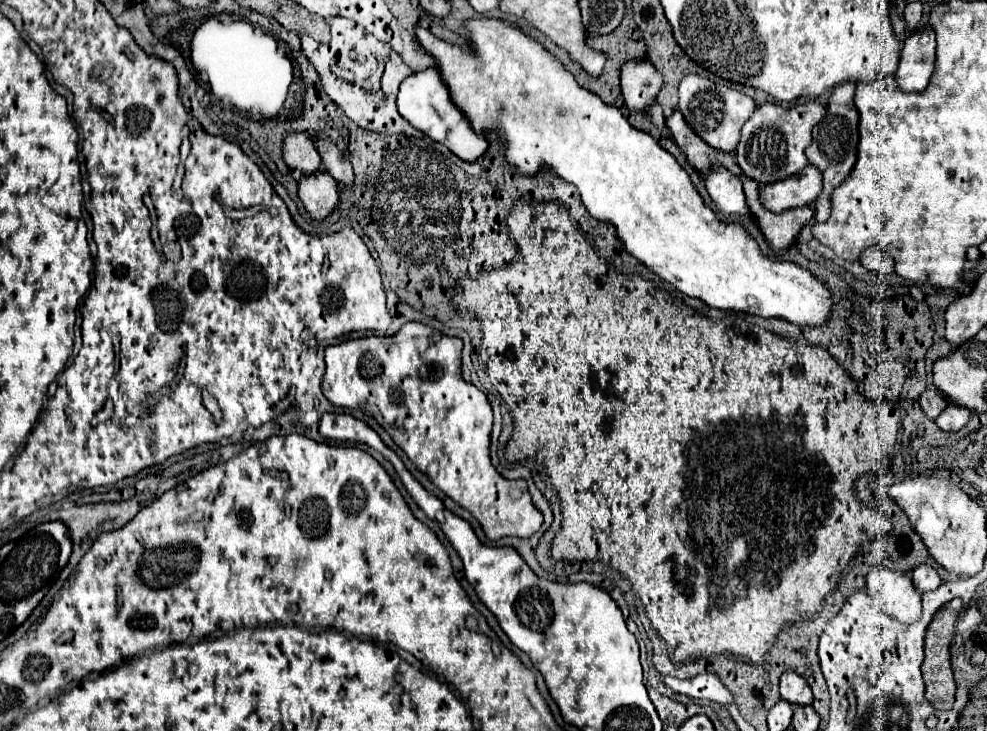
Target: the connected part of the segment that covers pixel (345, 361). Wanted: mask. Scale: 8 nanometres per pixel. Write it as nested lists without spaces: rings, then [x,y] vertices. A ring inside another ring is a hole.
[[[406,323],[392,337],[366,337],[340,345],[326,347],[326,373],[322,379],[322,391],[328,401],[348,409],[362,409],[372,415],[394,439],[394,443],[408,455],[408,459],[424,473],[426,465],[438,461],[440,473],[436,485],[460,507],[468,509],[484,527],[490,541],[502,537],[532,537],[540,525],[542,515],[532,505],[524,479],[508,481],[490,463],[490,433],[492,433],[492,407],[486,395],[472,383],[462,379],[462,339],[442,335],[438,341],[432,337],[424,341],[424,333],[418,335],[418,323]],[[420,367],[428,367],[428,375],[420,375]]]

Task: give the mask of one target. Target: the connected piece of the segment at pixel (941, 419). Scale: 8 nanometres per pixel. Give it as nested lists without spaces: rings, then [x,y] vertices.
[[[948,405],[942,415],[938,415],[936,419],[936,425],[942,429],[942,431],[960,431],[968,419],[970,419],[970,411],[966,411],[964,407],[958,407],[958,405]]]

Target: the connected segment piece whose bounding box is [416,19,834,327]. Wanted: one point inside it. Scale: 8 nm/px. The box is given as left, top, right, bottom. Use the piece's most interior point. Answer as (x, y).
(511, 85)

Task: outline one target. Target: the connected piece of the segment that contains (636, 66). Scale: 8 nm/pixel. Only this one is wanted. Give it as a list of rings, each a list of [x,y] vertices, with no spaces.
[[[644,59],[644,63],[632,61],[624,63],[624,67],[620,69],[620,87],[628,109],[638,113],[644,111],[650,101],[656,99],[656,93],[662,87],[662,79],[656,67],[648,63],[648,59]]]

